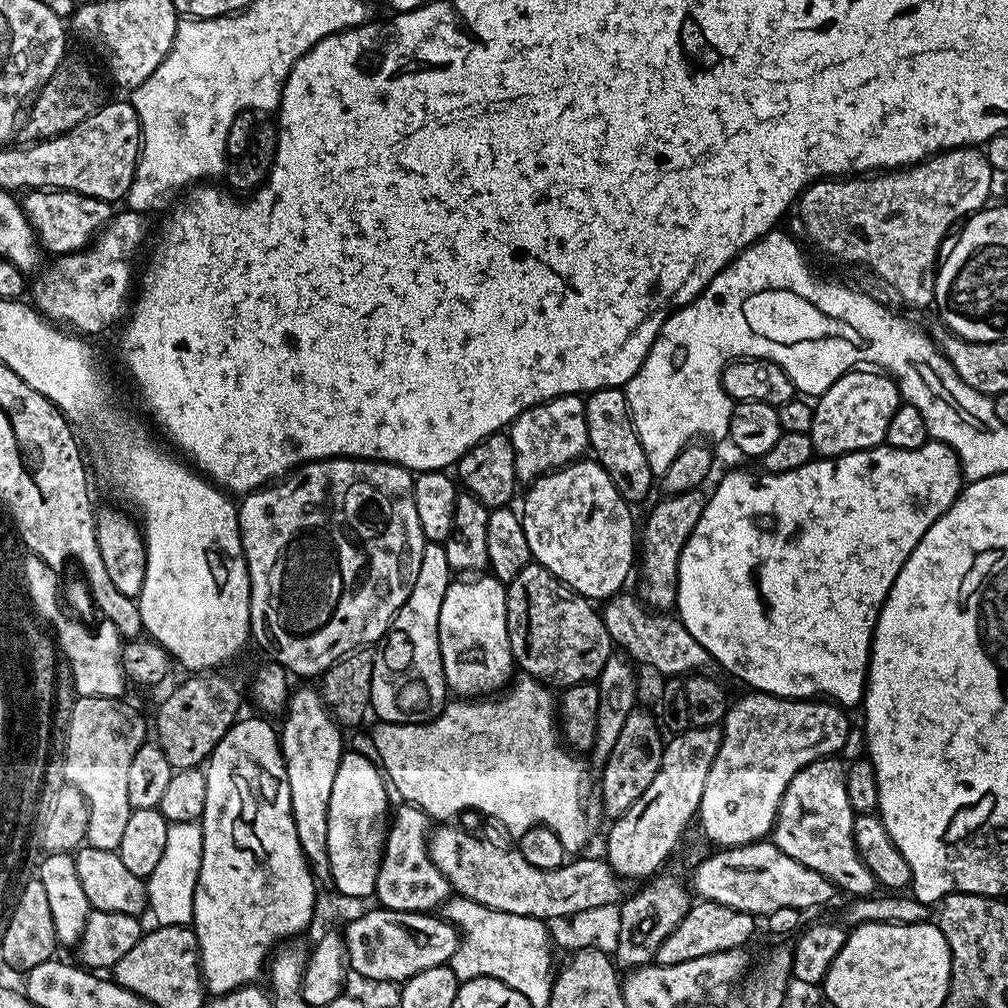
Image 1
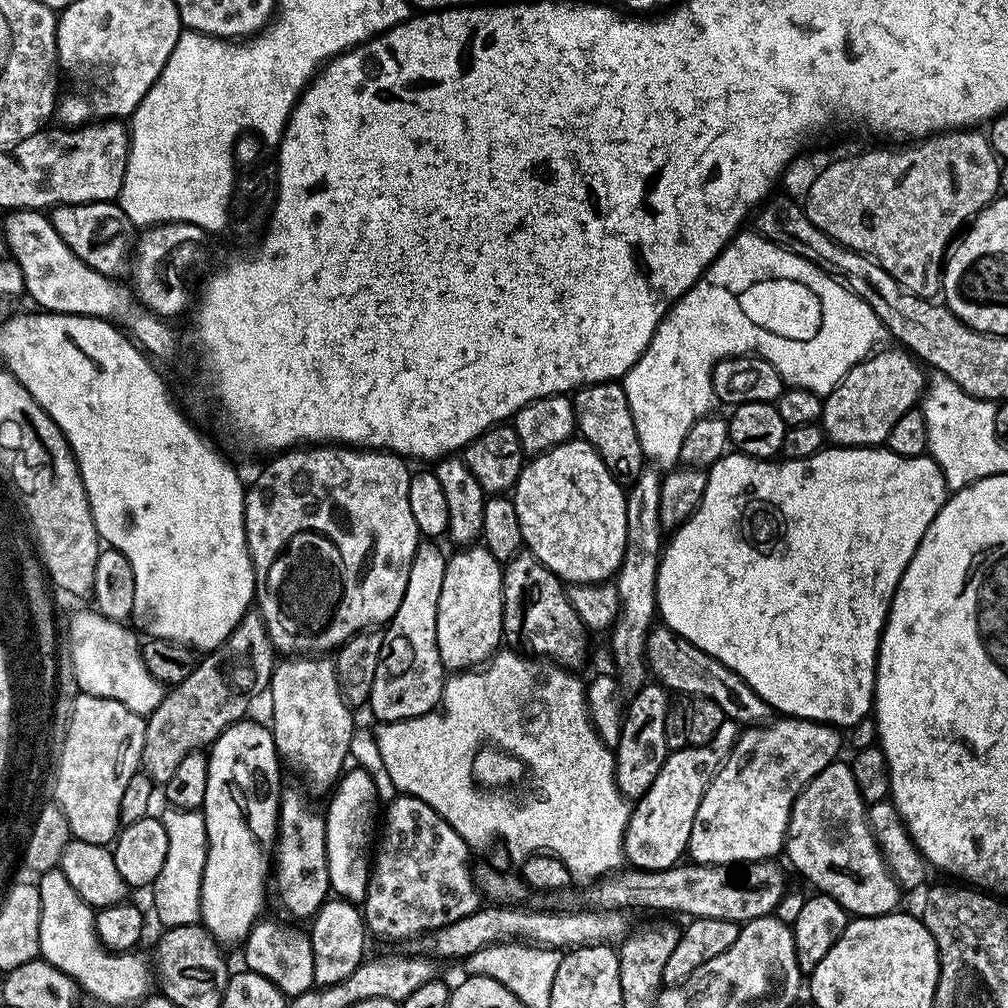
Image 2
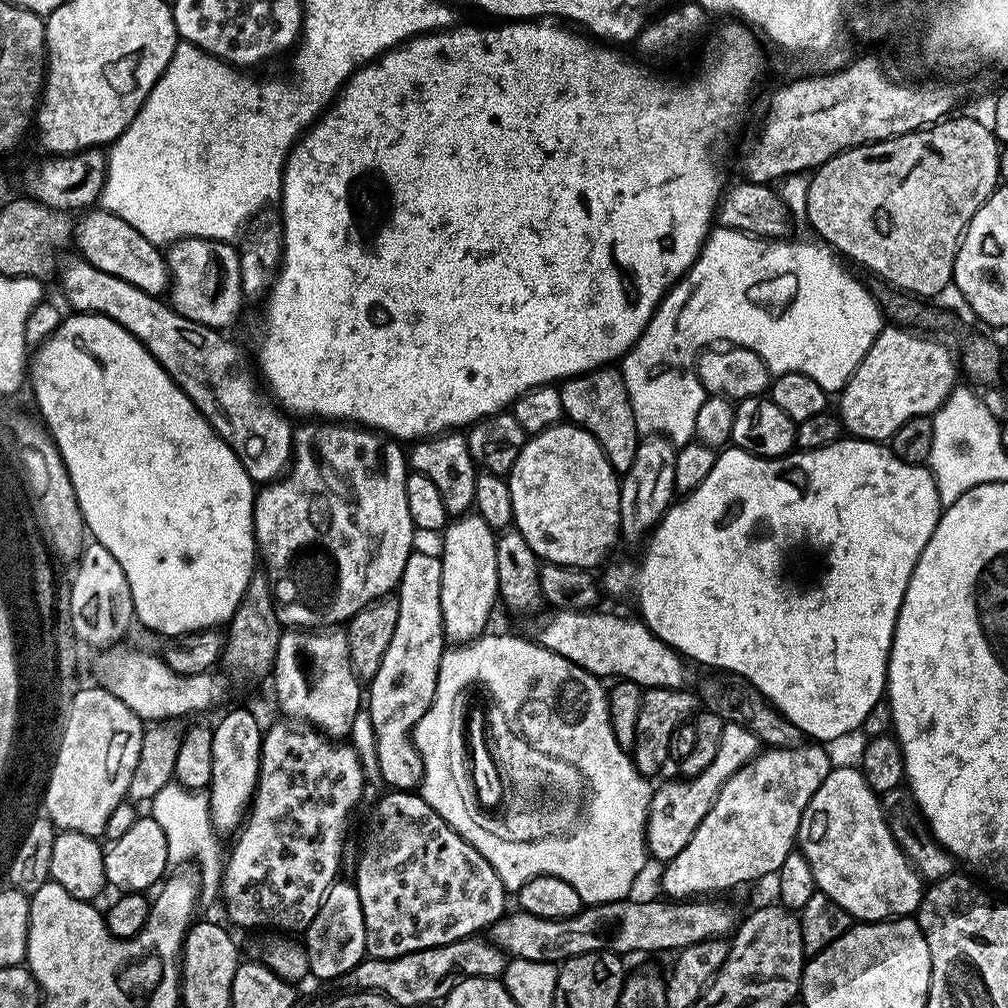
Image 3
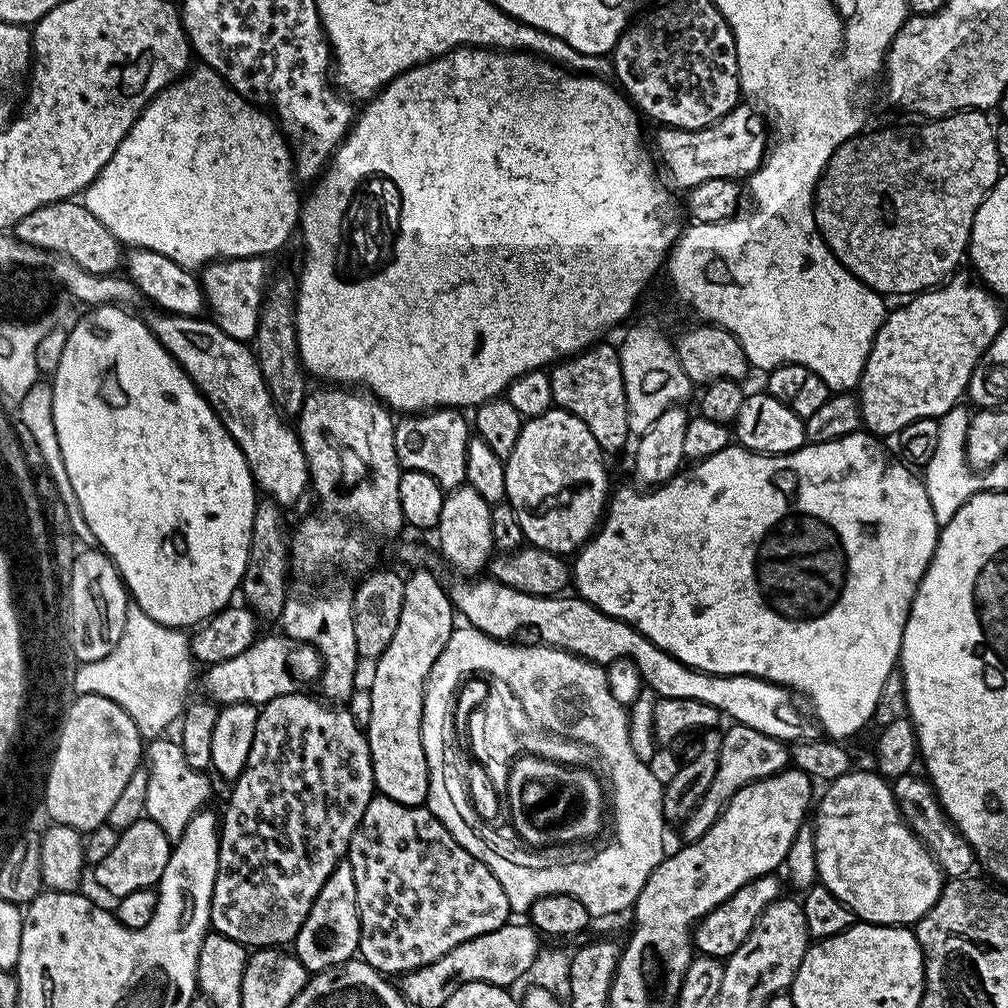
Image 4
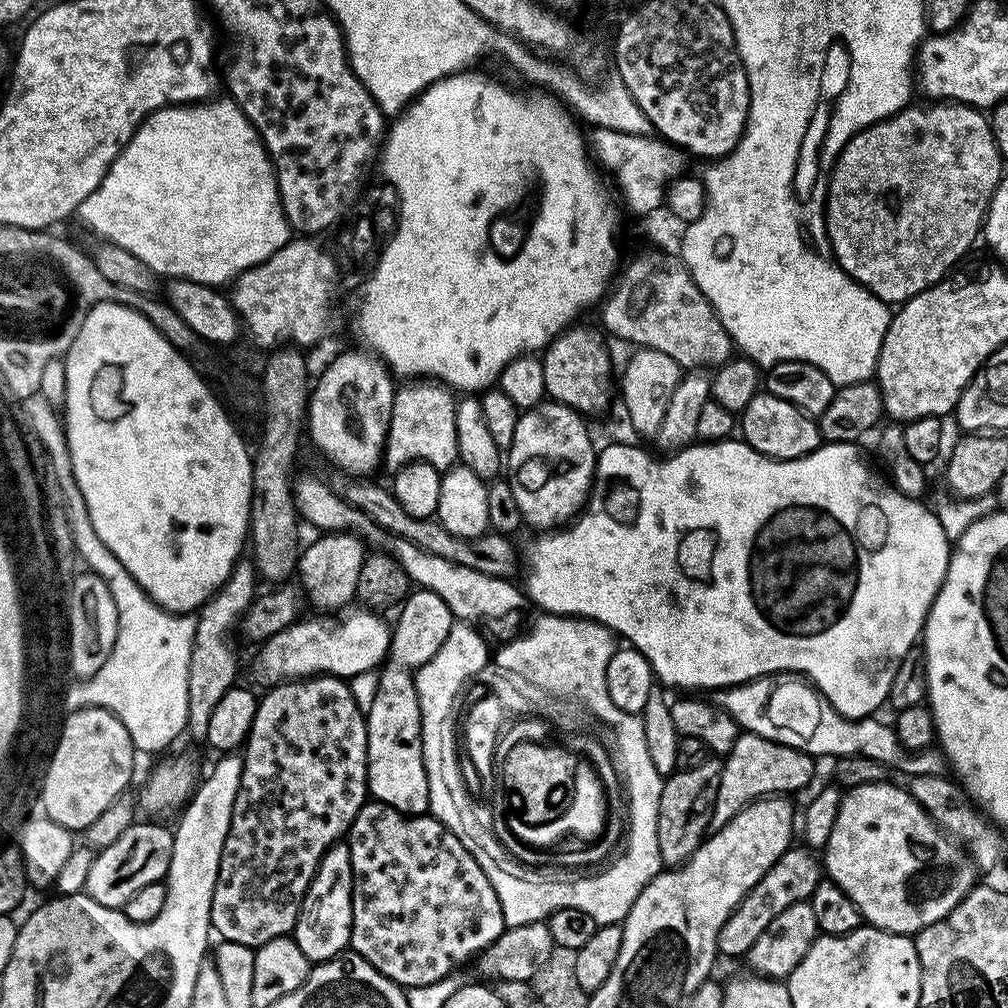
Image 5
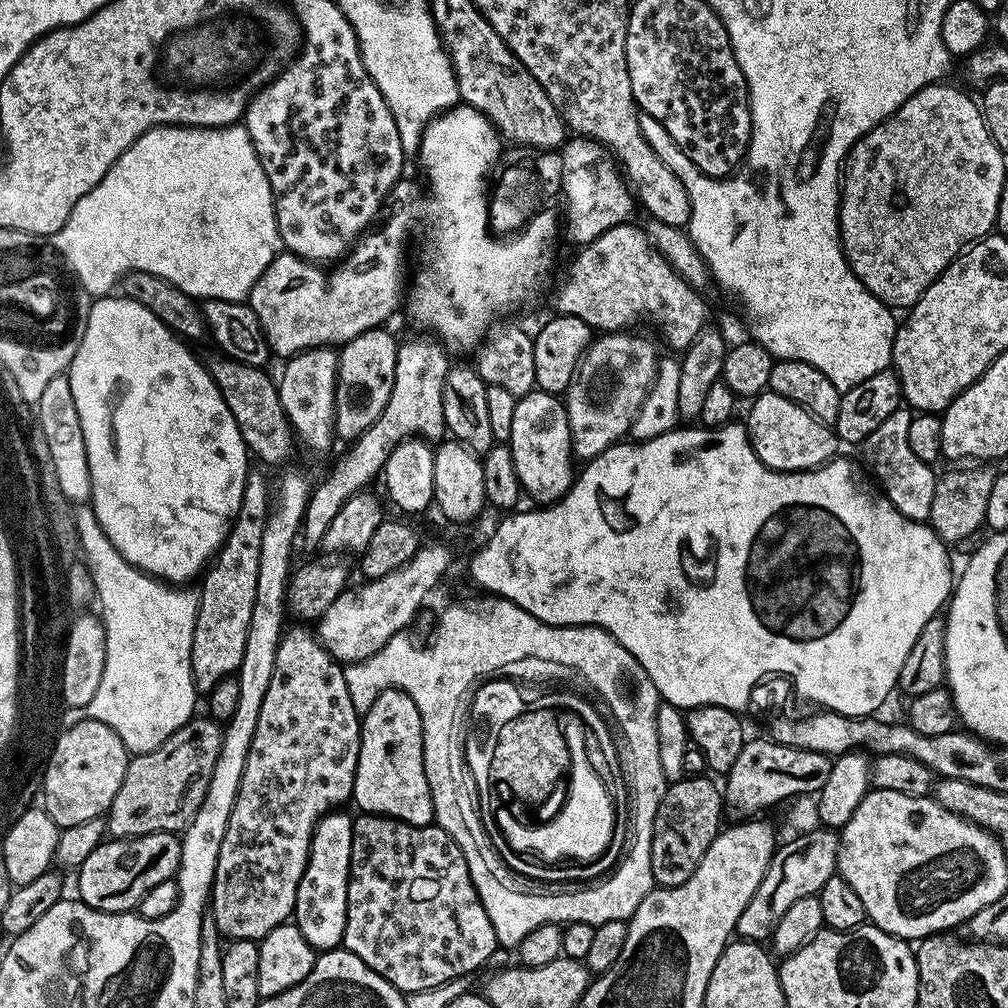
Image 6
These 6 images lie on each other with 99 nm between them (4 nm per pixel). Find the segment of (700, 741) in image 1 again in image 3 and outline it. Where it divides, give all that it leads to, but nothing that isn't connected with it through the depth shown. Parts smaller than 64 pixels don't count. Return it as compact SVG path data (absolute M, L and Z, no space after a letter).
M725 723L722 730L722 742L718 754L714 754L714 762L702 770L702 774L688 778L675 778L669 784L657 787L652 793L652 801L648 807L648 825L644 828L644 838L648 841L648 854L653 861L667 862L675 858L678 850L694 838L694 830L698 830L698 822L706 818L710 806L718 798L722 786L746 762L750 762L762 750L759 738L746 726Z

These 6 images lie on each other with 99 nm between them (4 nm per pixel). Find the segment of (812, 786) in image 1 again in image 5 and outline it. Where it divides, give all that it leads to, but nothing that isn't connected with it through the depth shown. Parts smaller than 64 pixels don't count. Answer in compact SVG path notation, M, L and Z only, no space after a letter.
M891 782L849 788L841 795L838 818L834 818L834 830L830 830L830 838L824 849L822 849L822 868L827 879L833 880L835 884L842 886L842 890L846 890L846 894L850 894L854 906L858 906L861 917L871 927L883 928L885 932L898 932L901 934L921 932L926 926L946 918L946 914L950 914L950 910L954 910L954 906L958 906L958 902L962 902L962 898L966 898L969 890L977 887L978 884L978 880L976 880L978 869L973 864L972 857L964 851L959 843L953 842L945 833L941 832L936 823L925 814L923 806L908 793L907 787L900 785L899 788L898 785L891 784Z

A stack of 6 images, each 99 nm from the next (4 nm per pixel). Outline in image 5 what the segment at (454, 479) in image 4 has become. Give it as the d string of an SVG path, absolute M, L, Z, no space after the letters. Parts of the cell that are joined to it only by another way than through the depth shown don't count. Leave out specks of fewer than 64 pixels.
M424 378L401 384L404 385L396 388L392 403L388 437L384 442L383 467L388 467L392 474L407 464L417 462L434 466L442 474L457 467L460 458L458 429L454 422L457 397L443 383L429 382Z

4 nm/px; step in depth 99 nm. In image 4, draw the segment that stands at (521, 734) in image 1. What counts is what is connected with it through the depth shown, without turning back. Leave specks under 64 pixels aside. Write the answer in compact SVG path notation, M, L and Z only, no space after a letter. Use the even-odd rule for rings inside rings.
M471 626L453 627L450 638L438 654L438 662L428 675L424 687L424 705L422 706L422 746L426 750L428 763L428 798L426 807L450 830L454 842L462 846L462 850L470 850L478 862L485 864L498 878L502 890L506 890L509 909L513 913L527 913L528 908L540 896L546 894L570 894L586 906L593 918L612 916L615 912L624 912L635 905L640 892L651 878L653 870L660 865L666 855L664 849L664 797L662 795L662 780L651 771L649 764L642 762L638 754L634 754L634 746L630 746L630 730L628 729L628 713L625 705L616 701L612 688L608 685L608 676L603 667L583 660L573 652L563 652L560 648L515 648L512 642L495 640L493 636L482 634ZM473 674L483 674L493 681L503 681L513 691L518 704L527 712L527 719L537 729L547 729L566 739L574 739L580 743L590 743L601 754L603 767L608 767L608 776L612 779L612 808L616 811L616 844L608 844L601 852L593 854L589 860L569 859L560 868L548 871L529 871L526 868L515 868L508 858L502 858L502 844L491 840L492 832L485 820L475 813L471 798L468 795L468 782L465 780L466 759L460 753L462 740L455 730L455 702L457 691L465 678Z

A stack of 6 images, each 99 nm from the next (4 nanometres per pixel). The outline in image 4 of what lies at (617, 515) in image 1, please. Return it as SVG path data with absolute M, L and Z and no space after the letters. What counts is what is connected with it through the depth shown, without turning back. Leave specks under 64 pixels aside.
M553 407L546 414L525 419L518 446L508 456L506 470L506 500L518 514L525 541L533 548L550 550L568 558L580 551L600 527L610 499L608 472L604 469L605 453L600 451L594 434L574 414Z

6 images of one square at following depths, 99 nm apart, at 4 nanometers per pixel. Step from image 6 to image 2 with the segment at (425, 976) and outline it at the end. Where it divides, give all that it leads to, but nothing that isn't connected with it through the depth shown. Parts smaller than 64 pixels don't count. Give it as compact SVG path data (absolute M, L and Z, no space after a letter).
M403 794L393 797L388 809L382 812L384 837L381 840L379 837L370 864L368 893L362 902L362 915L371 935L373 932L384 940L408 940L411 936L419 938L436 932L442 926L450 926L450 922L458 922L474 914L482 906L482 893L476 883L473 865L468 865L470 849L459 831L451 828L434 809L426 806L426 802Z

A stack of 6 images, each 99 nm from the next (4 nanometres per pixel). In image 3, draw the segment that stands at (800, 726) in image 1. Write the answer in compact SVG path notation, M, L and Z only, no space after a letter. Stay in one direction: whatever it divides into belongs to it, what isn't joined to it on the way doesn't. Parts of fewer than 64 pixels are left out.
M816 742L797 748L765 747L739 768L722 786L706 818L698 822L694 838L663 865L663 895L676 902L704 898L779 872L782 862L794 851L798 826L814 790L833 770L834 761L824 748Z

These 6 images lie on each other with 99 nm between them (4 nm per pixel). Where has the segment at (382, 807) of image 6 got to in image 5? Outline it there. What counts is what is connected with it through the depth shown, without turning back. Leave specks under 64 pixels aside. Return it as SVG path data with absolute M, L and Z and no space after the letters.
M425 588L409 591L399 605L400 617L392 628L392 646L390 659L383 665L379 673L380 681L376 684L376 693L372 696L372 705L366 708L368 726L368 795L377 804L385 804L407 816L422 816L428 812L428 775L422 754L422 738L420 737L420 703L416 693L414 670L430 662L438 650L442 650L442 642L450 634L454 626L454 617L450 606Z

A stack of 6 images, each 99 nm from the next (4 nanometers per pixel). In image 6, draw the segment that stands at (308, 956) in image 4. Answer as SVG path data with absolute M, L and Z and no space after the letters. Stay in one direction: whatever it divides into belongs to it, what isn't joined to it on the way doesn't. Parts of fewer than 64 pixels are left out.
M344 810L330 812L316 823L308 865L302 874L302 882L298 882L294 922L298 930L302 930L302 938L306 938L306 942L317 950L341 947L346 930L353 822L353 817L346 813Z

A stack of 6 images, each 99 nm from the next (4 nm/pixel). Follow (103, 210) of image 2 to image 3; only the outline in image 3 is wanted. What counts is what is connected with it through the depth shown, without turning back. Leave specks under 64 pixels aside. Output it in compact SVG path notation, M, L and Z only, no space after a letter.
M88 210L81 220L74 224L74 242L80 246L79 254L85 261L106 274L116 275L121 280L136 286L156 297L163 297L170 288L168 262L165 253L157 245L150 243L130 222L122 222L112 212Z

